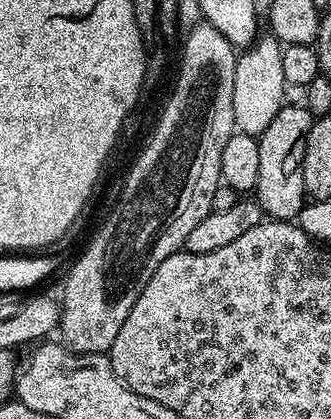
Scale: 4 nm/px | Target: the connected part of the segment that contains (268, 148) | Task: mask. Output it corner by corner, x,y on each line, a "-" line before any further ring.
287,103
276,115
276,119
268,123
268,127
258,138
260,179
256,190
256,200
262,206
262,212
267,218
294,219
304,208
304,202
308,197
302,174
304,147
308,143
308,131
315,120
314,114
306,108
305,104

